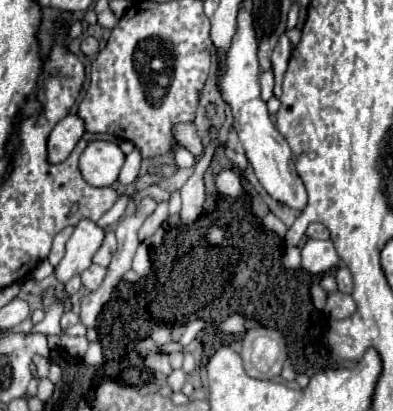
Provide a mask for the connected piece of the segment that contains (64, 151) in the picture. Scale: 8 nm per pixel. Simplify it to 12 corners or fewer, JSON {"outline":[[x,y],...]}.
{"outline":[[68,114],[50,132],[48,160],[66,160],[84,134],[84,120]]}

